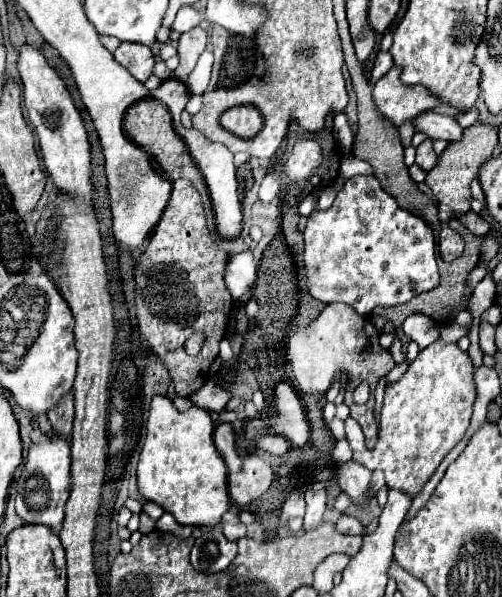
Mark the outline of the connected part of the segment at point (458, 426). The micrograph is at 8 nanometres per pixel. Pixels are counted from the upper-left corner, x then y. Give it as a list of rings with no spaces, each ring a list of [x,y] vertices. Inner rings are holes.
[[[441,338],[419,352],[407,372],[393,386],[385,388],[379,442],[372,450],[365,446],[359,423],[347,418],[345,432],[353,448],[353,460],[365,468],[381,468],[389,488],[397,488],[411,498],[419,496],[443,458],[465,436],[473,414],[473,366],[469,356],[465,356],[467,352],[461,352],[457,344]]]

